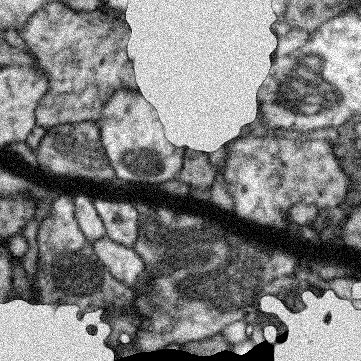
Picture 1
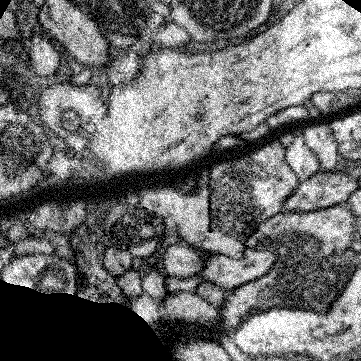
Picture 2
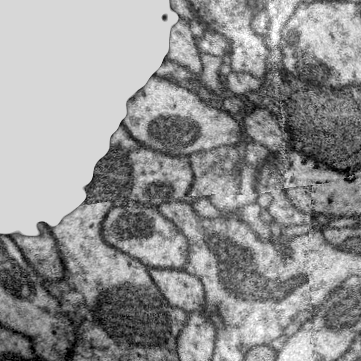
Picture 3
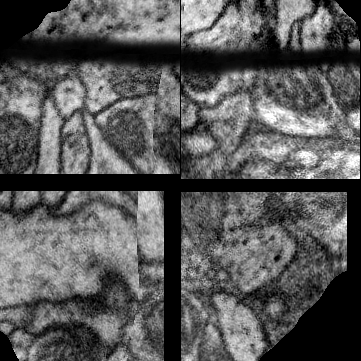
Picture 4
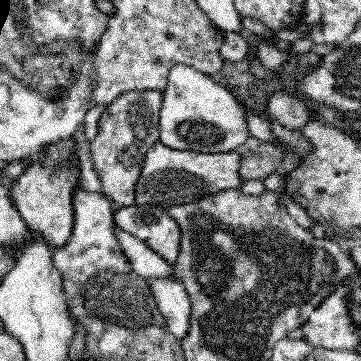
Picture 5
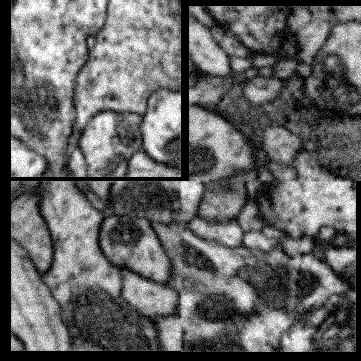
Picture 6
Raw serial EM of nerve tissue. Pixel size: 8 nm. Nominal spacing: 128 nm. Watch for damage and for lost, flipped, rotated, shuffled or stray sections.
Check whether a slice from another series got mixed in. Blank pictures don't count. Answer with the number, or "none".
none

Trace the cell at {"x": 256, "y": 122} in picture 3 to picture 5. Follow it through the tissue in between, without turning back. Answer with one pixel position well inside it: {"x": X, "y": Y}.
{"x": 293, "y": 113}

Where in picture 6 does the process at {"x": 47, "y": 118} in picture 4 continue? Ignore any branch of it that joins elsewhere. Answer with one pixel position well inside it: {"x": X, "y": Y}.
{"x": 180, "y": 338}

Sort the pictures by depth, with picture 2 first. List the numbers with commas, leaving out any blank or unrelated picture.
2, 4, 1, 5, 6, 3

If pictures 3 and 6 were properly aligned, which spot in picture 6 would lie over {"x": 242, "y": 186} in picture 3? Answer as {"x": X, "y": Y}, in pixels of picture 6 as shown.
{"x": 252, "y": 207}

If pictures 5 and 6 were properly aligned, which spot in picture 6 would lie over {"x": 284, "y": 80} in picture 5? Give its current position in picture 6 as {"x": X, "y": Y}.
{"x": 264, "y": 99}

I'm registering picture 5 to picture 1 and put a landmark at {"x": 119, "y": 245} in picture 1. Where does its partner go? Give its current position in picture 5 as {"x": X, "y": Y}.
{"x": 158, "y": 263}

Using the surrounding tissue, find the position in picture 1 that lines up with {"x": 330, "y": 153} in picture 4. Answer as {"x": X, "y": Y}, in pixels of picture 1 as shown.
{"x": 271, "y": 85}

